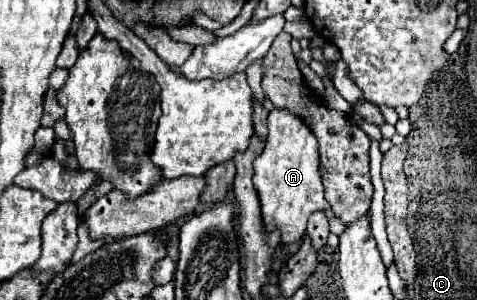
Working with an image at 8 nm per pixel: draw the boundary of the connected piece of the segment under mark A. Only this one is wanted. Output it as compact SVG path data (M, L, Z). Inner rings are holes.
M273 108L267 118L269 136L261 156L255 158L255 176L253 184L257 188L261 200L261 214L267 230L279 228L281 242L293 244L305 232L307 220L313 212L323 210L331 214L325 202L323 178L319 174L319 144L315 142L315 134L311 128L303 124L303 118L297 118L291 110Z

